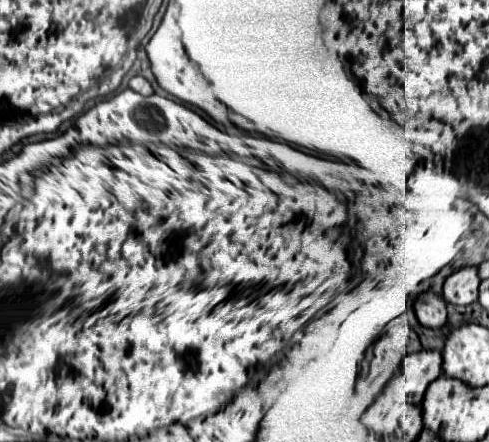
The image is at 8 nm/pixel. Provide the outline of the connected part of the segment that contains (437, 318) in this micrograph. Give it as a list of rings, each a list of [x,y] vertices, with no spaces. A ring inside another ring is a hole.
[[[423,293],[415,301],[415,315],[423,327],[439,329],[447,321],[445,301],[433,293]]]

